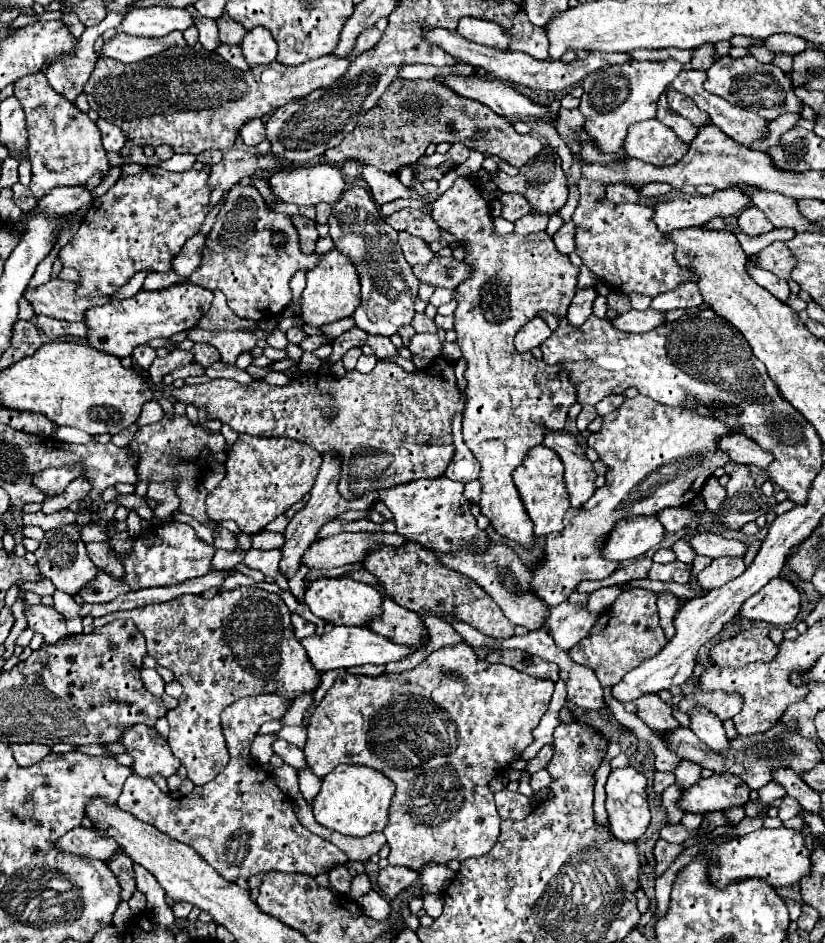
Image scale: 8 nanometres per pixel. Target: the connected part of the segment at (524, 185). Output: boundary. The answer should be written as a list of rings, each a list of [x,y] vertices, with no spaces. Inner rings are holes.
[[[550,146],[542,148],[540,156],[536,156],[532,162],[528,162],[524,168],[520,168],[520,174],[522,176],[508,176],[506,172],[500,170],[500,176],[496,176],[494,184],[502,192],[522,194],[530,204],[530,212],[534,212],[534,214],[556,214],[556,212],[560,212],[560,208],[568,200],[568,186],[566,186],[566,176],[560,168],[560,158],[556,156],[554,148],[550,148]]]

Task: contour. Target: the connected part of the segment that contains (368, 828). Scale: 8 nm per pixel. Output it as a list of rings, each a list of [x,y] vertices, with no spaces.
[[[336,766],[322,784],[322,790],[312,800],[312,810],[316,820],[340,834],[368,836],[372,832],[382,832],[388,824],[388,808],[394,794],[394,784],[374,768],[364,766]]]

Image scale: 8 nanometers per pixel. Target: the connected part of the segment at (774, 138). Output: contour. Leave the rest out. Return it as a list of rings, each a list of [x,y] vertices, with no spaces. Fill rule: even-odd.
[[[784,114],[784,116],[778,116],[776,120],[772,120],[770,126],[768,126],[768,130],[772,132],[772,136],[768,136],[768,140],[764,140],[764,144],[756,144],[756,150],[762,150],[762,152],[764,152],[766,148],[778,144],[780,136],[782,136],[784,132],[788,132],[790,128],[794,128],[798,120],[800,120],[798,114]]]

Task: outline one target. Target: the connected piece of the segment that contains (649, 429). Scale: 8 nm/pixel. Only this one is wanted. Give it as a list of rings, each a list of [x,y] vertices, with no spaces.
[[[636,396],[632,400],[624,400],[624,404],[616,412],[604,416],[602,428],[596,434],[590,434],[586,444],[594,448],[600,454],[600,460],[610,468],[610,472],[606,474],[606,486],[596,490],[596,494],[584,504],[584,510],[576,512],[574,508],[570,508],[566,512],[564,530],[548,534],[546,558],[532,576],[532,590],[542,600],[546,600],[548,606],[558,606],[560,602],[568,600],[568,596],[576,590],[576,586],[582,580],[604,580],[620,566],[600,556],[600,546],[604,544],[608,532],[614,528],[614,522],[624,516],[653,515],[664,508],[684,506],[686,502],[694,500],[694,494],[700,494],[704,482],[714,474],[714,470],[726,464],[726,452],[718,448],[718,442],[724,436],[736,434],[740,430],[740,410],[736,410],[730,404],[716,404],[716,408],[728,410],[726,422],[712,416],[704,416],[692,406],[662,406],[646,396]]]

